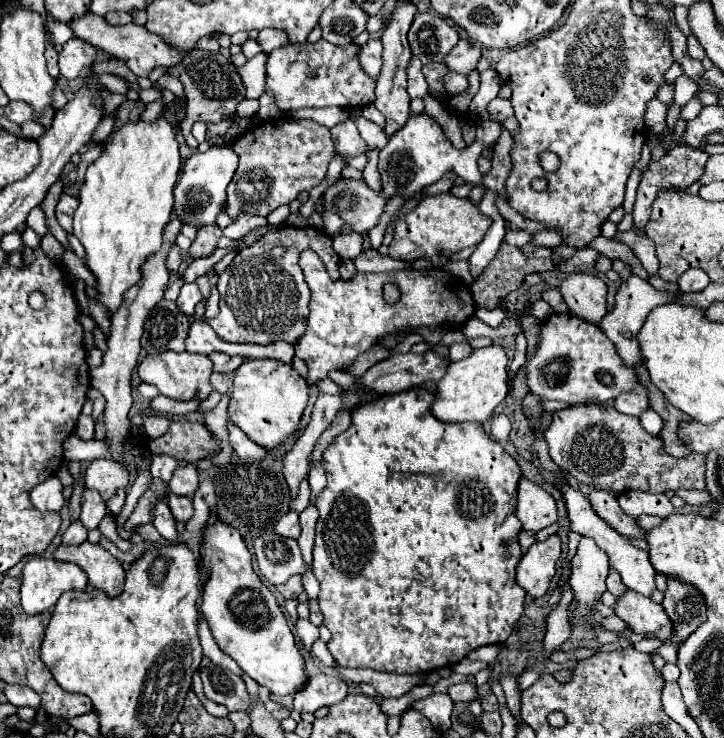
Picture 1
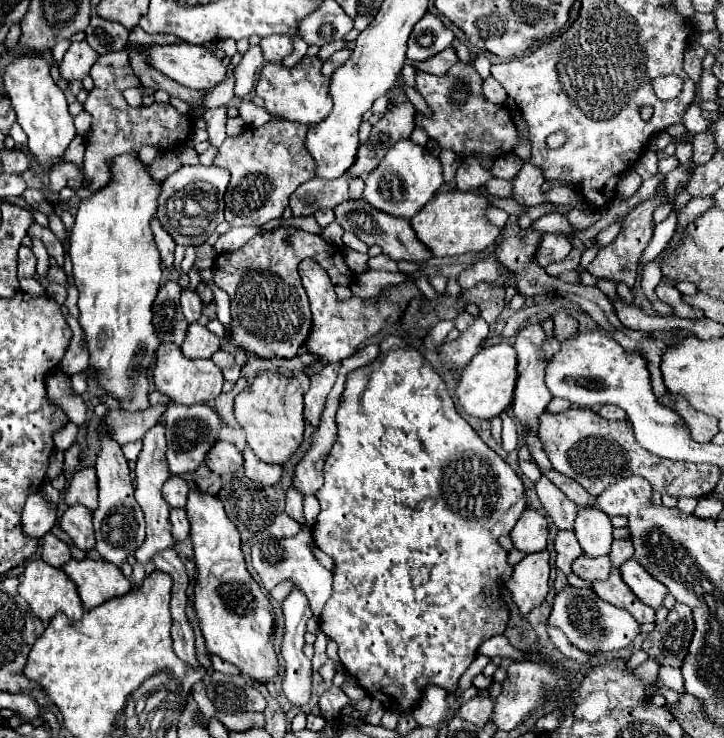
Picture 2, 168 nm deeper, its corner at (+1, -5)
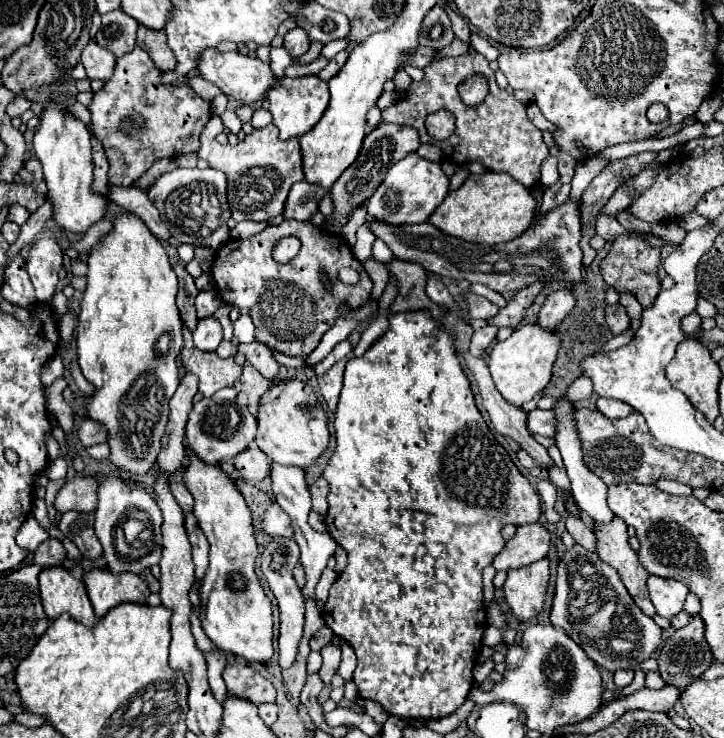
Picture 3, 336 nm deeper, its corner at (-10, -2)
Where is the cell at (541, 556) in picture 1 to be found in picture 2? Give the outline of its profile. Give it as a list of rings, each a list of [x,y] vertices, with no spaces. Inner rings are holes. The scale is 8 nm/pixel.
[[[549,551],[527,555],[513,567],[513,577],[507,581],[507,589],[513,601],[527,615],[531,609],[539,607],[549,593]]]

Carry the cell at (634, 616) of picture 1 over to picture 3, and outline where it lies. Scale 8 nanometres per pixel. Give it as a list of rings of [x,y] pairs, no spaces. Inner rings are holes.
[[[614,516],[612,522],[608,522],[608,524],[594,522],[594,534],[596,534],[598,556],[604,562],[610,560],[610,564],[620,572],[636,606],[644,614],[654,616],[656,612],[654,612],[654,606],[648,598],[648,586],[646,586],[646,580],[650,574],[648,574],[648,570],[644,570],[644,566],[640,566],[638,554],[628,544],[624,520]]]

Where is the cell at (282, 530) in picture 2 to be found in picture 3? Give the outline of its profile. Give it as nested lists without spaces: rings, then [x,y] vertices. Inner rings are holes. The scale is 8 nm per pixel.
[[[270,502],[270,506],[266,508],[264,520],[262,520],[262,530],[270,536],[286,536],[286,538],[294,536],[288,514],[284,514],[284,510],[280,510],[280,506],[276,502]]]

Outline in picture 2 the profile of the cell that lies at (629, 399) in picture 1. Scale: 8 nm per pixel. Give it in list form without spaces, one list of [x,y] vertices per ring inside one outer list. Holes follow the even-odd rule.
[[[603,405],[599,409],[599,415],[605,417],[605,419],[627,419],[625,417],[625,411],[623,409],[617,409],[615,405]]]

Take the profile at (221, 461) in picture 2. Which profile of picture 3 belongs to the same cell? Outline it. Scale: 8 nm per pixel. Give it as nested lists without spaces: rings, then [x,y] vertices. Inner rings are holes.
[[[250,446],[234,458],[236,470],[240,470],[244,480],[264,480],[270,476],[270,460],[262,454],[258,446]]]

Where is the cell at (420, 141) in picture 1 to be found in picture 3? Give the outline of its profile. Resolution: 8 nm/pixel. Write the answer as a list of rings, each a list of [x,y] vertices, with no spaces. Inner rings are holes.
[[[412,152],[388,170],[384,182],[368,202],[368,214],[378,222],[394,226],[422,224],[430,218],[430,214],[436,210],[436,206],[444,200],[446,194],[448,194],[448,176],[442,172],[440,164],[424,160],[416,152]]]

